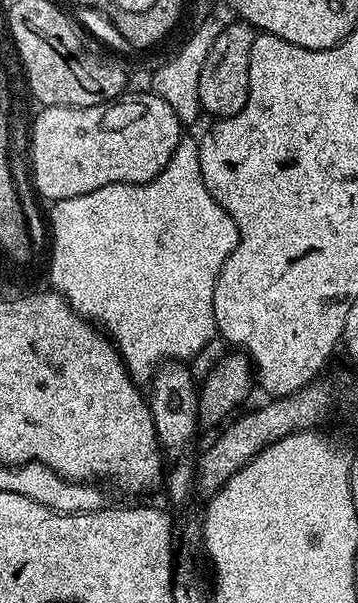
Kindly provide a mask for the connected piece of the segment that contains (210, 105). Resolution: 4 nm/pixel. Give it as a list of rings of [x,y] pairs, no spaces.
[[[243,22],[225,23],[221,27],[214,46],[206,54],[206,62],[200,71],[196,98],[201,109],[204,108],[212,118],[223,118],[238,114],[246,106],[248,83],[250,82],[250,46],[254,46],[257,33],[252,25]]]

